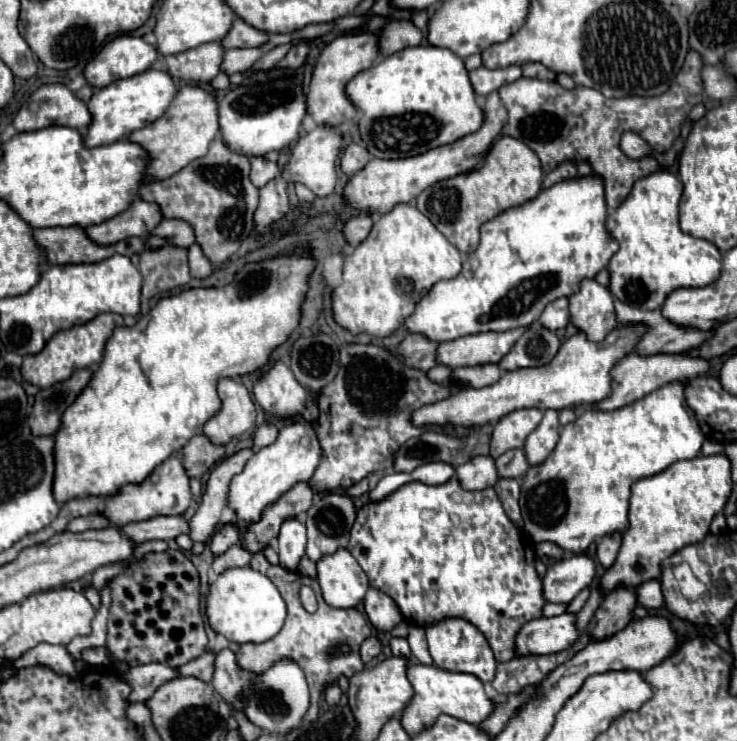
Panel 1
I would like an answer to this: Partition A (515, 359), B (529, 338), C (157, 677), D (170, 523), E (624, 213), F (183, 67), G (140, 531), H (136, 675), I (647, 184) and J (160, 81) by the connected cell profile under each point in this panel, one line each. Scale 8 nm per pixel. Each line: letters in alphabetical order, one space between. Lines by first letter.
A B
C H
D G
E I
F
J

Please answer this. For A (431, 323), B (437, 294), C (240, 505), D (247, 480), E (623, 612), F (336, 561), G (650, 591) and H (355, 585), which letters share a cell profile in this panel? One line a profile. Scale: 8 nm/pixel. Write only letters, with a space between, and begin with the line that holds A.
A B
C D
E
F H
G

